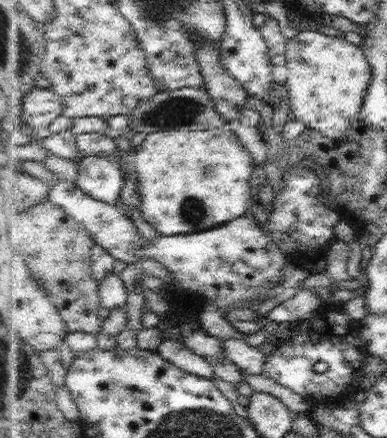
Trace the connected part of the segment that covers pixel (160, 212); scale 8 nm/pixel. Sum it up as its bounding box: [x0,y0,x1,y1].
[134,127,257,235]

